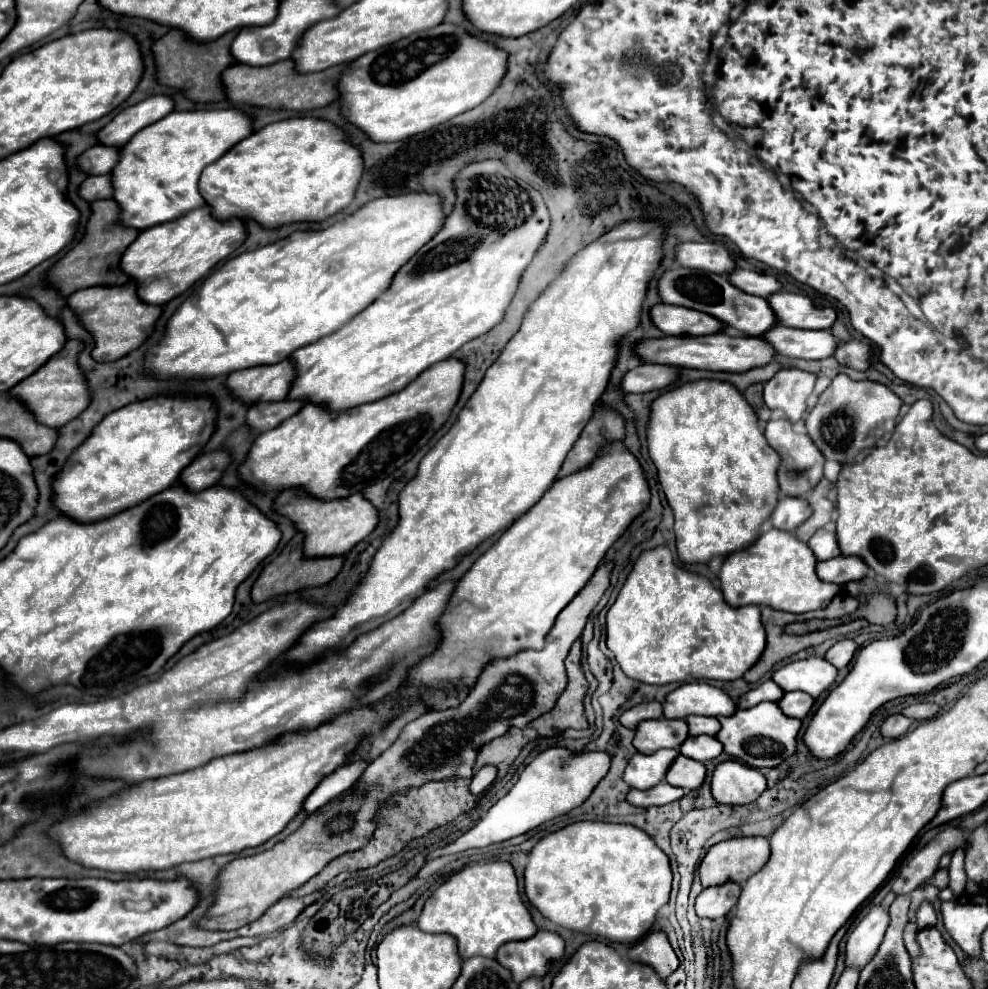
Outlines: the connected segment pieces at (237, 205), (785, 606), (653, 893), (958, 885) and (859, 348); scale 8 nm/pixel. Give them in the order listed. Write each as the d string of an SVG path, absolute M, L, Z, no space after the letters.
M312 116L272 122L206 166L200 192L216 218L254 218L262 226L326 220L346 208L362 178L362 154L336 124Z
M770 528L764 532L748 550L734 552L724 560L722 572L720 572L720 590L730 606L748 606L748 604L758 604L758 606L770 606L774 610L784 610L784 612L810 612L810 610L822 610L826 608L832 598L840 592L838 584L826 584L816 576L816 558L814 552L810 550L808 544L800 542L794 534L774 530Z
M576 822L544 836L530 850L524 892L528 902L556 926L610 942L634 944L650 932L658 910L668 904L670 884L670 860L662 850L658 850L658 846L654 846L654 840L646 832L628 824Z
M956 850L950 864L950 890L960 896L966 888L966 874L964 874L964 852Z
M858 340L840 342L834 358L842 366L848 366L848 368L854 368L854 370L868 370L870 358L872 358L872 348L868 344L858 342Z

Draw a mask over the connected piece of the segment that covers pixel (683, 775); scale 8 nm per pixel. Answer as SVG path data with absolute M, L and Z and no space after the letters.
M680 754L670 766L670 770L666 774L666 782L670 786L696 790L696 788L702 786L704 776L706 776L706 768L704 768L702 762L696 762L692 758L686 758L686 756Z

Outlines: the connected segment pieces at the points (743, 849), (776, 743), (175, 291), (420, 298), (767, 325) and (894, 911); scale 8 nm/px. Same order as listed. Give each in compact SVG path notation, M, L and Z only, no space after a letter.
M750 836L750 838L732 838L714 844L702 864L700 864L700 880L702 886L718 886L722 882L744 882L752 874L756 874L770 856L768 838Z
M760 702L754 708L736 710L736 714L732 714L732 716L718 716L718 720L722 724L722 730L716 734L716 738L722 742L724 752L730 754L732 758L752 766L752 768L776 768L784 762L784 758L790 758L796 754L796 738L798 738L798 732L802 728L802 720L784 716L776 702Z
M204 206L182 218L146 228L122 256L122 270L138 282L138 296L148 304L166 304L202 280L218 262L236 252L246 240L244 222L214 222Z
M498 160L466 166L456 176L454 186L458 200L446 218L444 228L398 270L390 288L346 326L318 342L298 348L290 356L298 368L298 376L288 398L308 398L310 402L326 404L330 410L374 402L386 394L402 390L428 366L448 358L462 344L486 334L502 320L506 306L510 306L514 298L514 290L518 290L518 278L522 278L526 266L530 266L534 254L538 254L538 248L546 242L550 230L546 202L538 190L508 172Z
M674 266L672 270L664 272L664 276L658 282L658 292L664 304L676 304L692 310L706 312L732 330L744 334L744 336L760 336L766 334L766 330L772 330L774 324L778 324L776 314L772 312L770 304L766 304L764 298L750 296L736 286L732 286L724 276L702 272L702 270L690 270L684 266Z
M908 895L897 896L890 906L889 912L892 914L892 924L900 922L900 926L905 926L909 922L910 898Z

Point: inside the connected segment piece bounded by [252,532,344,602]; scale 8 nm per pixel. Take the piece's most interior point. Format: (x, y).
(291, 571)

